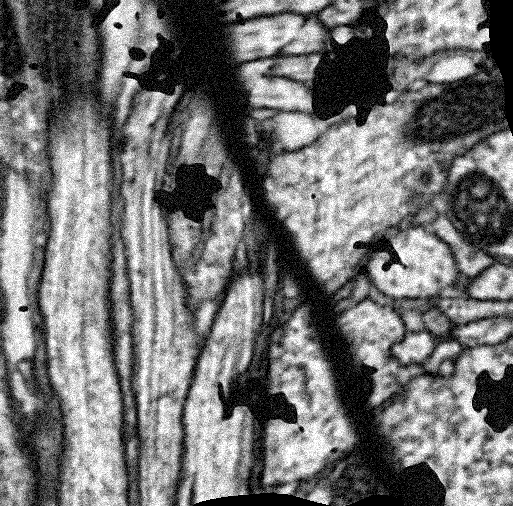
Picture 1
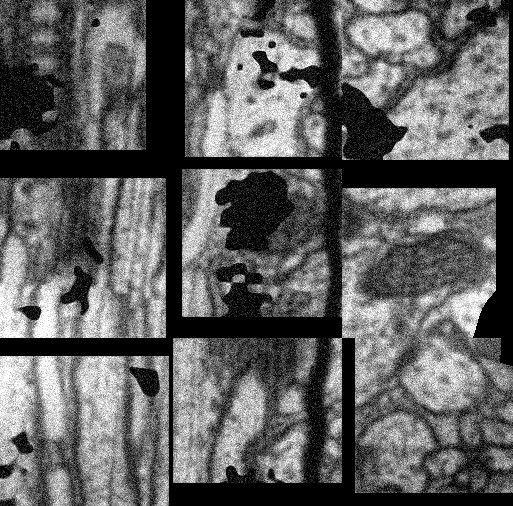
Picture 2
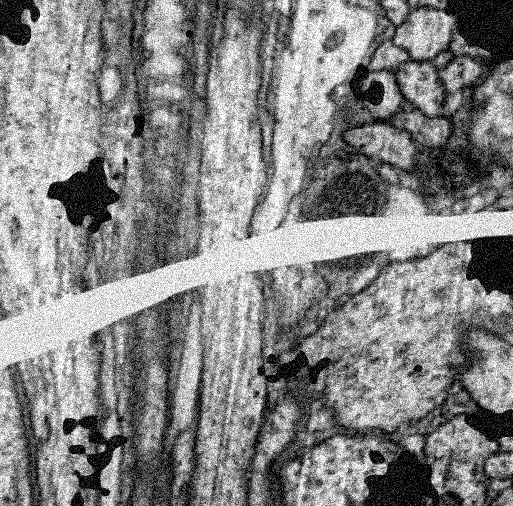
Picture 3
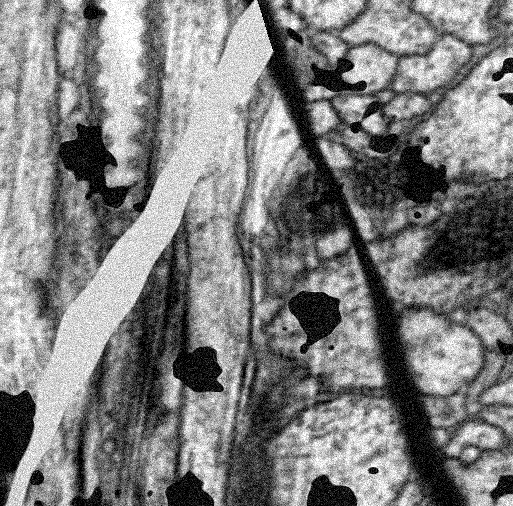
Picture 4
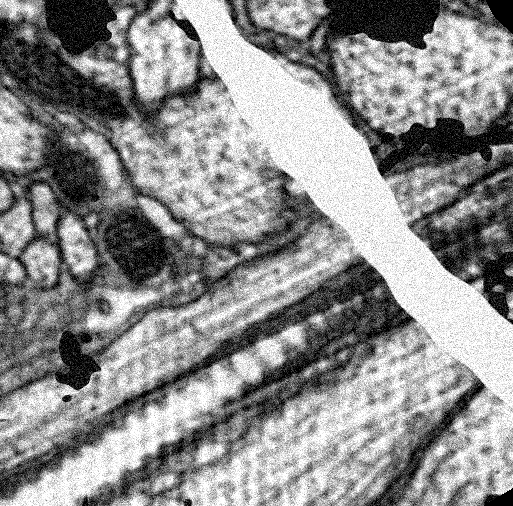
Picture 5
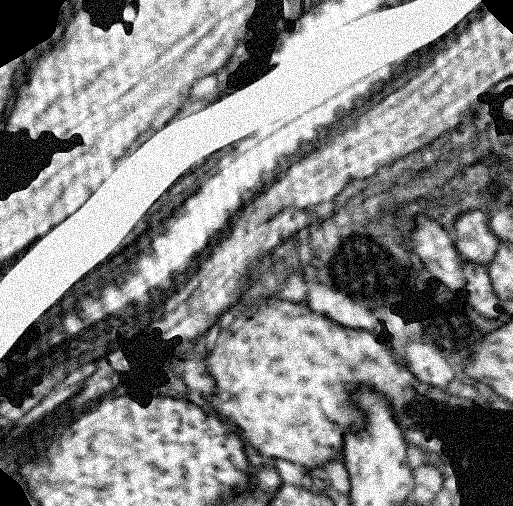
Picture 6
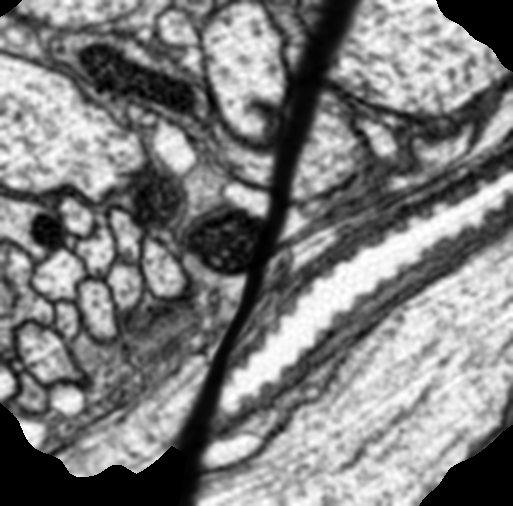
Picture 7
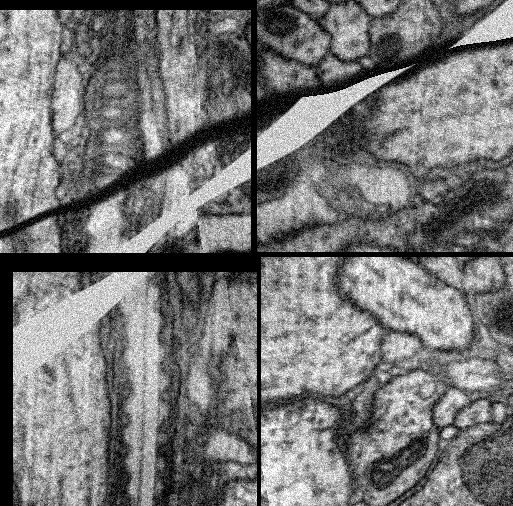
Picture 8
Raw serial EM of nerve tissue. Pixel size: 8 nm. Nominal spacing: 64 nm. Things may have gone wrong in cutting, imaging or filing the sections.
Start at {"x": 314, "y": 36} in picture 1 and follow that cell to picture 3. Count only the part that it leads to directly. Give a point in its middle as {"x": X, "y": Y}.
{"x": 421, "y": 84}

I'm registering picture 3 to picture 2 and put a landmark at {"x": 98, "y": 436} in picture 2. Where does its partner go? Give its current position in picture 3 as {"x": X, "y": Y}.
{"x": 146, "y": 388}

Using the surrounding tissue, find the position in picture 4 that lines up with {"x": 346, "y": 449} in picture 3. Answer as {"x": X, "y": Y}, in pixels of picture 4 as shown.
{"x": 353, "y": 404}

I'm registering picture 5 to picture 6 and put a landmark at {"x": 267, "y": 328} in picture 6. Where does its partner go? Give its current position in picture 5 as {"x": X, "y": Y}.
{"x": 229, "y": 227}

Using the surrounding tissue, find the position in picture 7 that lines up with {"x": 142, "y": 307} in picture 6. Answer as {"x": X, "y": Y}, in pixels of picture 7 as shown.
{"x": 418, "y": 215}

